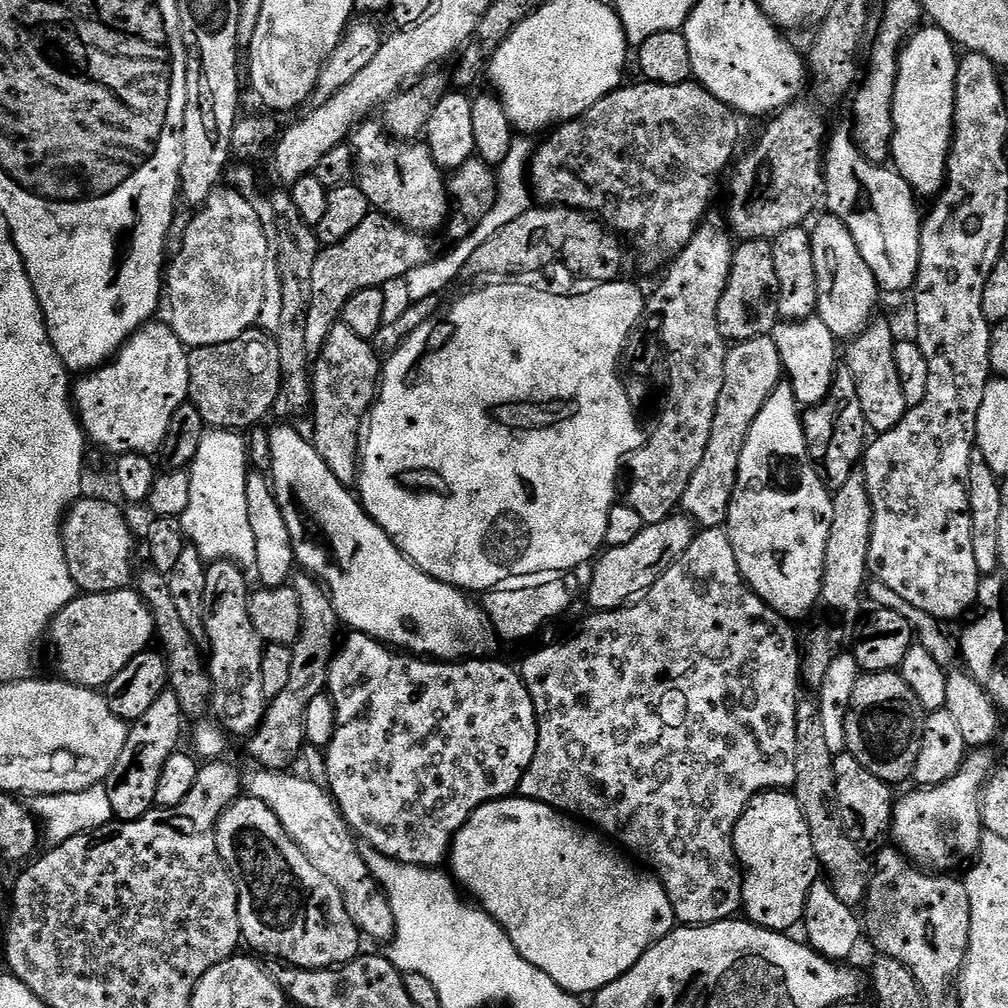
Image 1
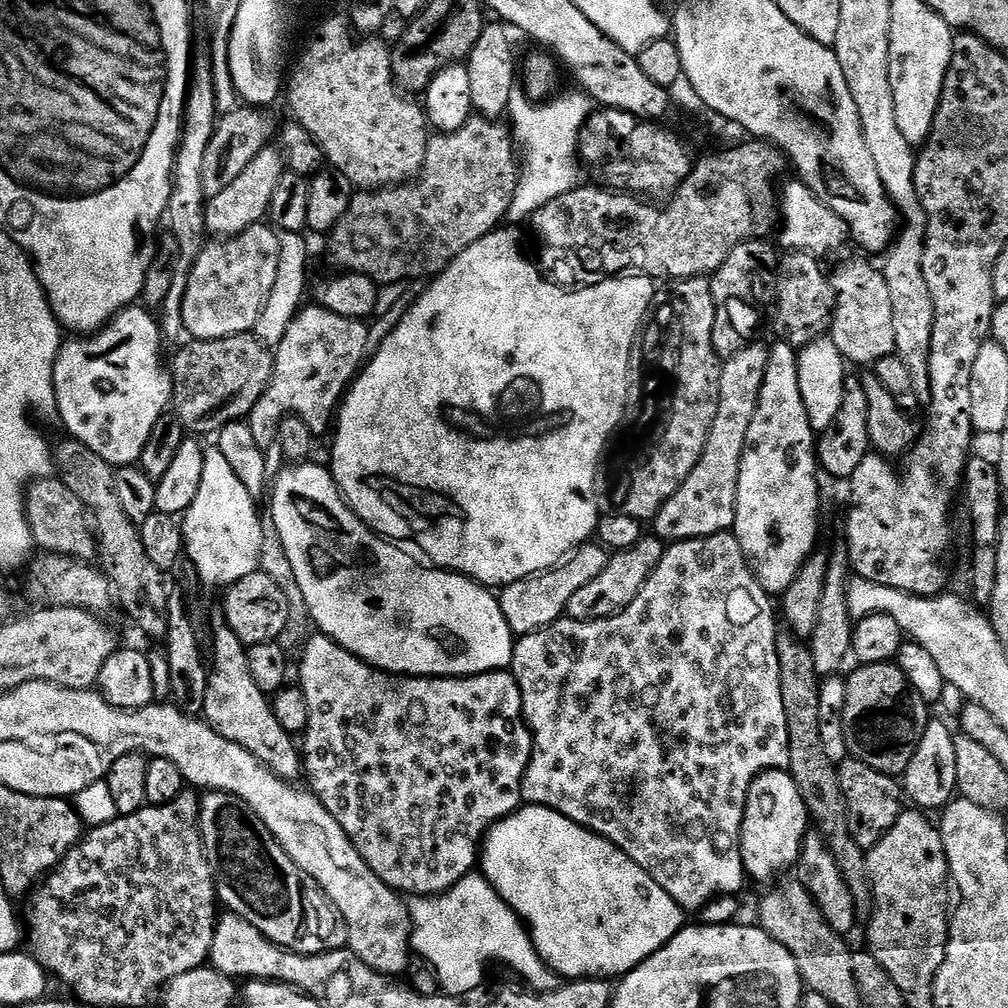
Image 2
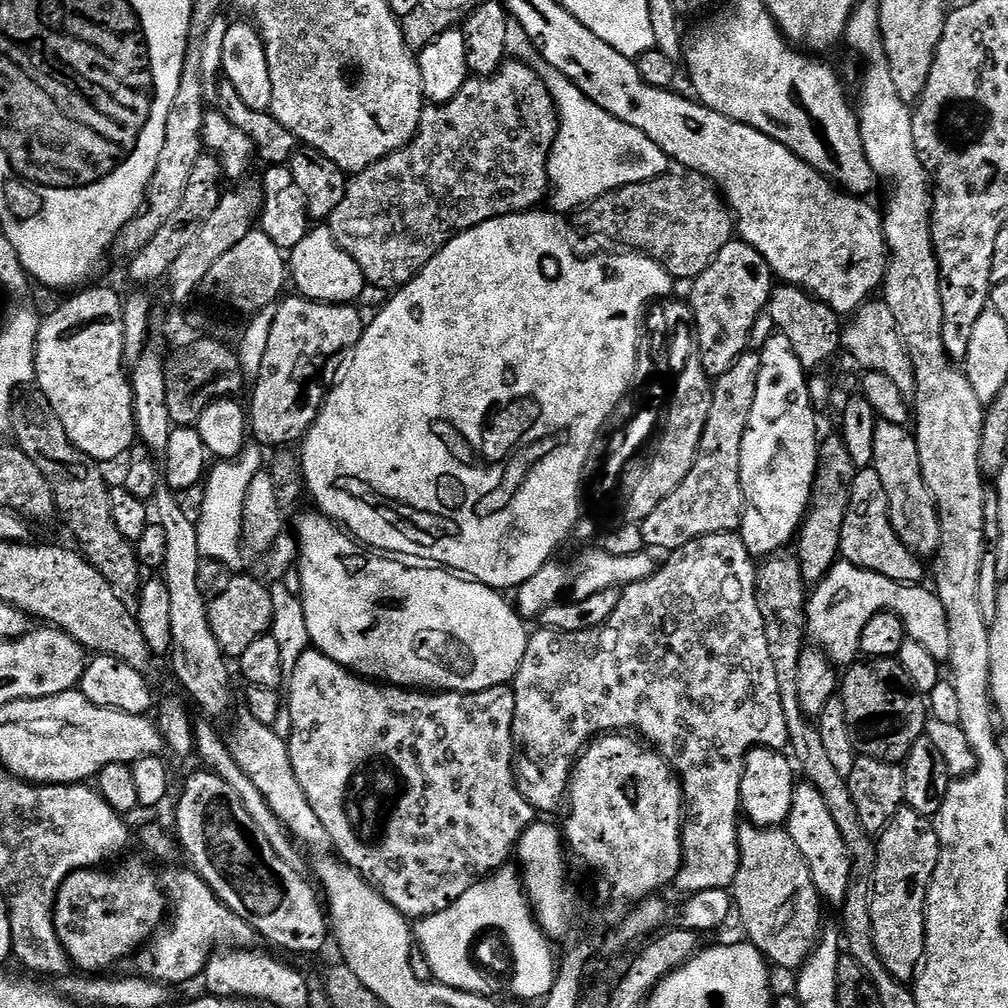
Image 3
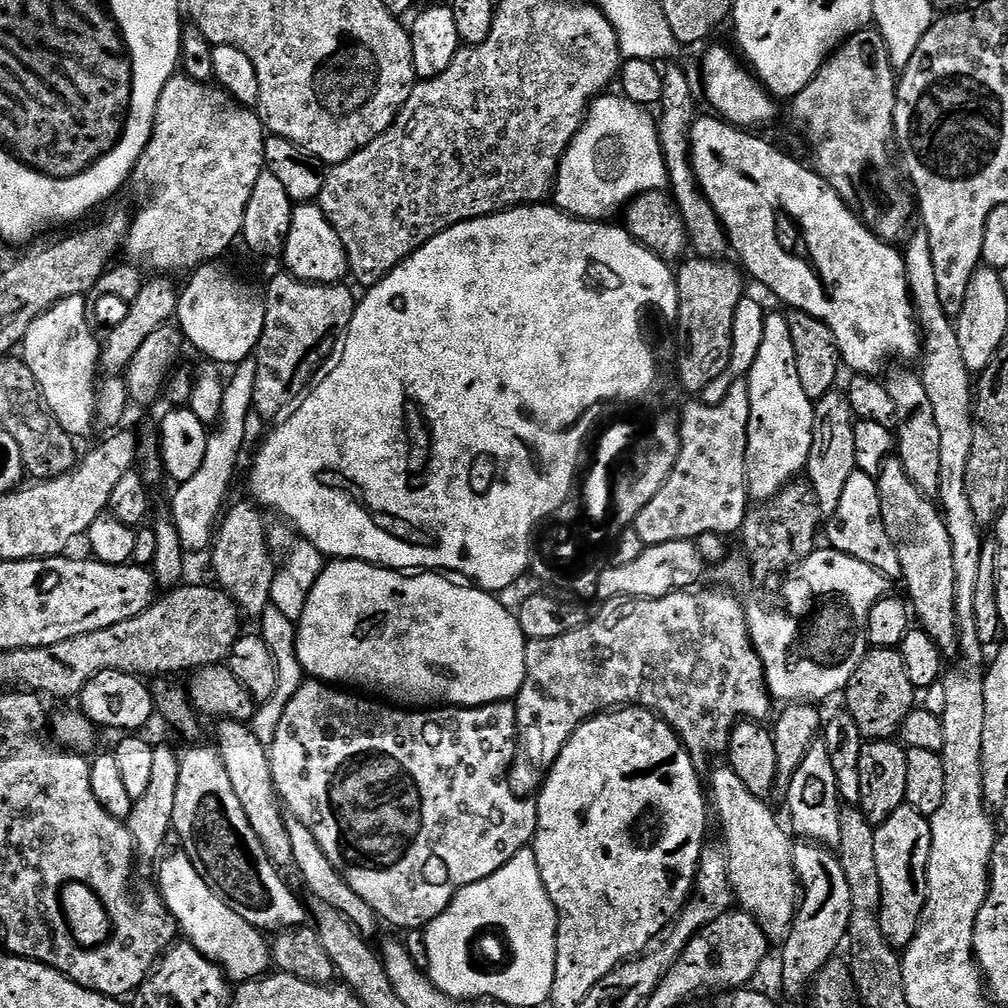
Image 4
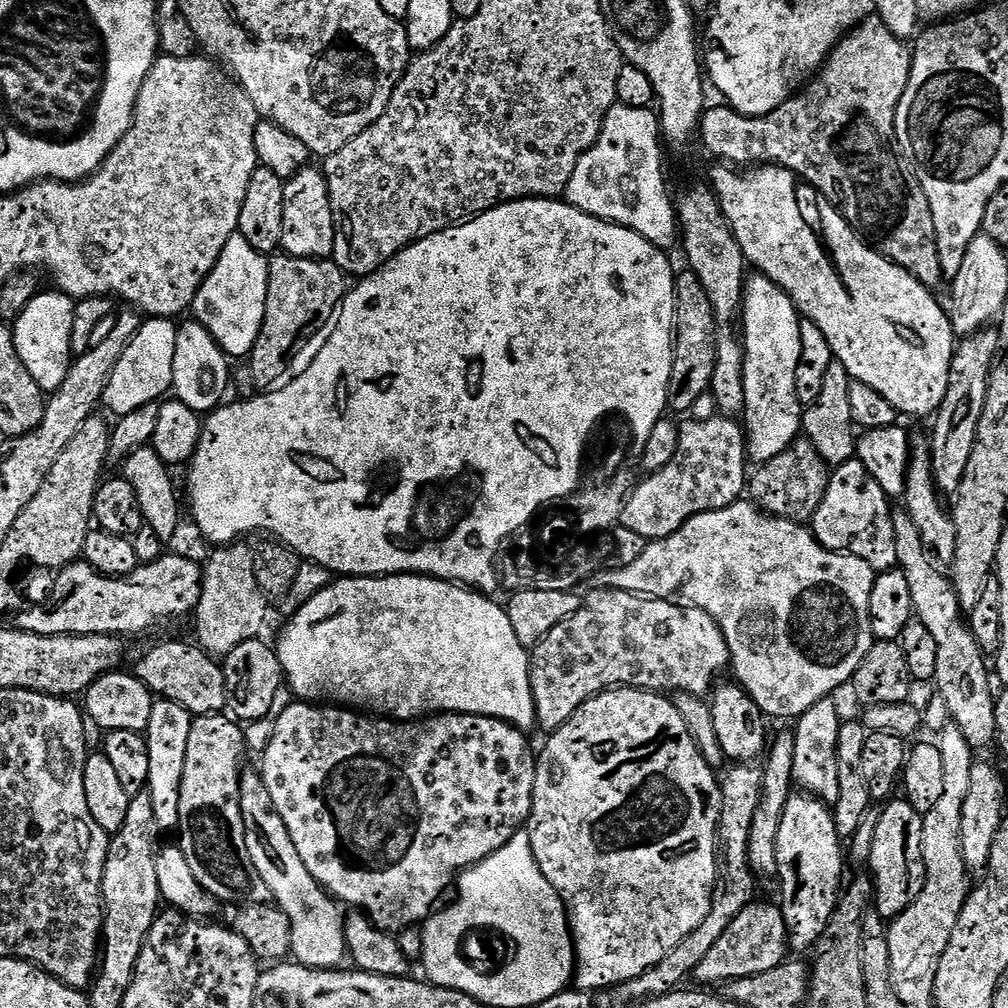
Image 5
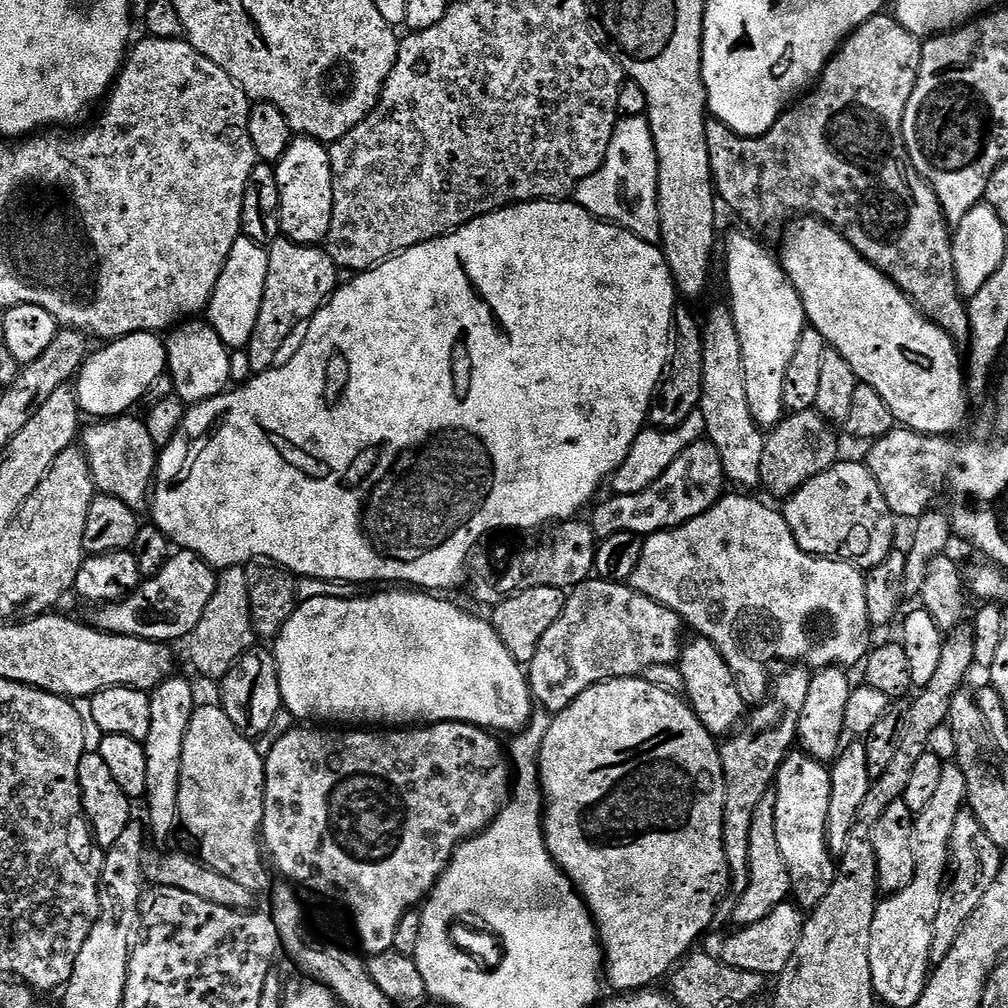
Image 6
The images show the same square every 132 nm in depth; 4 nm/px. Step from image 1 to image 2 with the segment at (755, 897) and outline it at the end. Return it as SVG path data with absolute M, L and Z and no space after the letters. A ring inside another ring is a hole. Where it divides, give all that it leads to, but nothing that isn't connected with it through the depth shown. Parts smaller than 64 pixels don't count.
M773 770L760 773L748 787L748 801L740 831L740 853L745 873L751 879L753 876L756 880L779 881L791 864L792 867L799 865L802 842L809 831L808 808L791 772Z

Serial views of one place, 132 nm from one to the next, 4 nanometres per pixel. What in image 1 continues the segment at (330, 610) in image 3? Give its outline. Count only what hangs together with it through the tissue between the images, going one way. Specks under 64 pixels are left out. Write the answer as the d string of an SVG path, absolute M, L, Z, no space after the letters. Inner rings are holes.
M288 424L269 427L267 433L272 491L282 510L286 530L290 530L296 564L324 585L332 597L332 605L340 616L341 625L421 658L455 662L483 653L480 651L494 640L494 632L483 607L477 601L475 604L469 593L435 580L401 554L394 541L369 518L359 499L348 493L351 492L349 485L338 482L338 478L330 474L330 466L322 462L315 443L309 437L307 440L298 429Z

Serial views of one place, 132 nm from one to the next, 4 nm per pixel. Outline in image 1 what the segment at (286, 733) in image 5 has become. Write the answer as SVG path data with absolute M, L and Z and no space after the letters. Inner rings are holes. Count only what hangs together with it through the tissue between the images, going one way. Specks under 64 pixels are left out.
M349 631L343 637L342 643L336 649L336 656L332 659L330 666L330 674L328 675L328 687L326 689L327 695L332 697L332 706L336 709L336 729L332 735L332 740L328 743L327 749L324 752L324 765L326 766L326 774L328 775L327 789L333 800L336 802L337 808L340 810L341 816L344 817L345 824L361 841L362 839L368 843L369 849L382 853L383 856L388 856L391 860L397 860L400 864L413 864L419 868L436 868L437 866L449 859L450 849L452 847L452 838L458 830L462 830L462 826L470 818L470 814L474 814L474 810L478 810L484 804L489 804L491 800L502 800L511 797L517 791L522 782L522 778L526 774L526 770L530 766L530 762L536 753L538 746L538 730L540 729L539 723L536 719L536 711L534 710L534 702L528 693L528 687L524 684L523 675L519 671L516 672L508 664L503 664L500 660L480 660L484 658L469 658L466 660L458 660L455 662L445 662L442 660L434 660L431 658L421 658L415 654L409 654L404 650L393 650L389 645L380 643L379 640L370 638L361 632Z

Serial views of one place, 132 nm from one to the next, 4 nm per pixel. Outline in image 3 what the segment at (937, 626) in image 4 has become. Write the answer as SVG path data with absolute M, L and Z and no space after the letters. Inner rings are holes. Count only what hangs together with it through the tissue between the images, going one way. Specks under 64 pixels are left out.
M877 419L874 430L874 458L871 465L886 490L888 517L894 534L915 556L935 557L940 549L940 519L934 498L922 478L922 462L918 462L918 442L905 425Z

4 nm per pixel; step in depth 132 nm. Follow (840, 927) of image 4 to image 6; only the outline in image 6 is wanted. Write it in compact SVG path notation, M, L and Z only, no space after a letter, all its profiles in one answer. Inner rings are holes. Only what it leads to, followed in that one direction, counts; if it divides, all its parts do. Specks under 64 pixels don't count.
M803 750L789 752L776 771L774 818L778 822L778 850L782 850L782 858L786 858L786 870L790 874L792 887L791 899L804 910L820 905L838 871L828 847L831 777L829 765L815 760Z

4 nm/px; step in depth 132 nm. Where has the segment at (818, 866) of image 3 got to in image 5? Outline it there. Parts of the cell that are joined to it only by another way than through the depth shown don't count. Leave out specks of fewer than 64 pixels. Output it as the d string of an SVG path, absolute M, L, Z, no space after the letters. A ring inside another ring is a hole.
M835 699L820 700L806 710L794 724L793 781L805 793L811 794L829 806L838 802L838 730L842 715L836 709Z

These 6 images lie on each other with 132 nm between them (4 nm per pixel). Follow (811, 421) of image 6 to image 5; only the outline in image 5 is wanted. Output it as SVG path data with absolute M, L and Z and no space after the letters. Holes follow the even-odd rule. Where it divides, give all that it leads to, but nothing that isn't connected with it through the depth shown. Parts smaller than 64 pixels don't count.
M800 438L778 458L759 465L747 481L746 492L751 503L761 512L778 516L781 520L792 520L795 524L807 525L826 494L829 475L830 466L814 450L811 442Z

